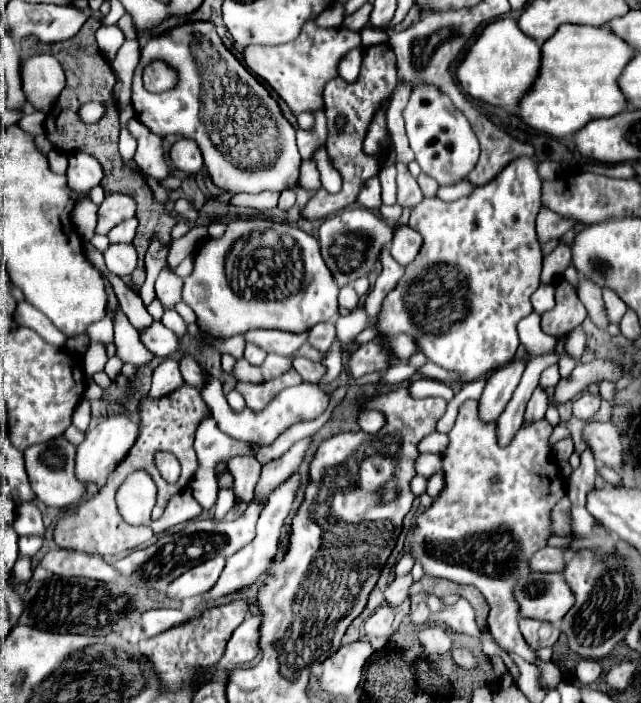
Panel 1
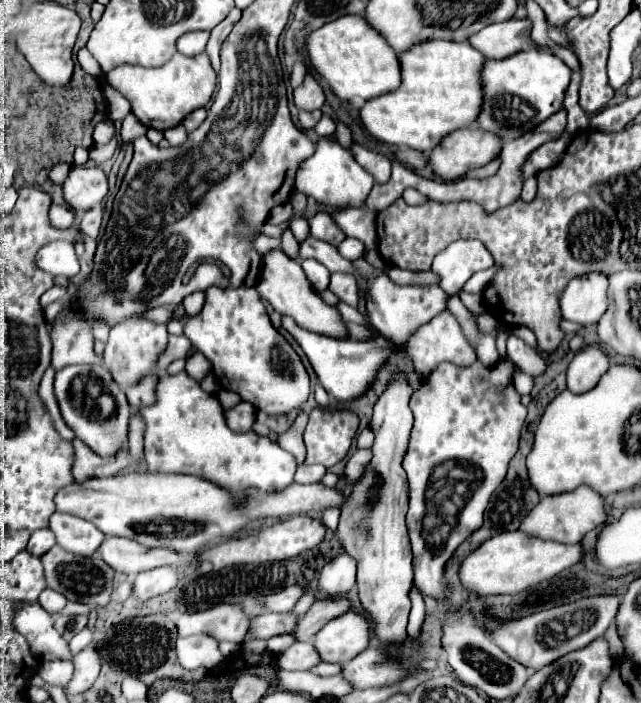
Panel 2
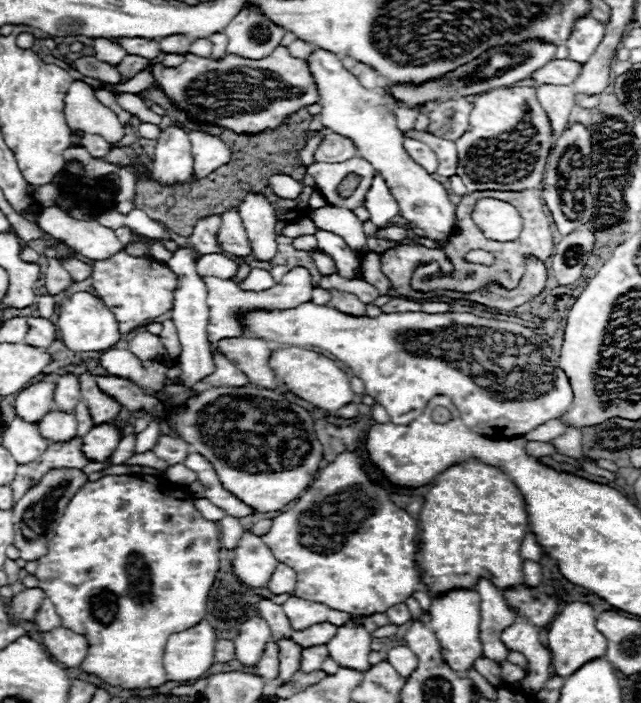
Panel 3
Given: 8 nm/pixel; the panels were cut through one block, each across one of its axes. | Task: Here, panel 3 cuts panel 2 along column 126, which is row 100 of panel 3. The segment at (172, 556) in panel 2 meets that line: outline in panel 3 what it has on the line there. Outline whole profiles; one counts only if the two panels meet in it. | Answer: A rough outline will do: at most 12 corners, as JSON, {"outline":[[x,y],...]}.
{"outline":[[542,84],[538,102],[554,136],[560,136],[574,108],[570,86]]}

